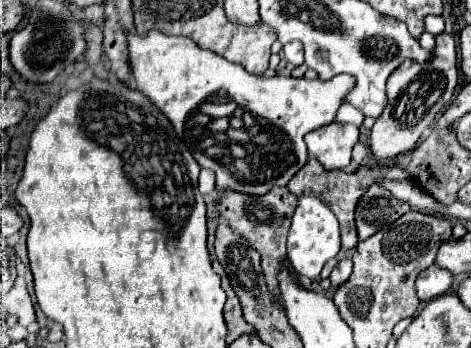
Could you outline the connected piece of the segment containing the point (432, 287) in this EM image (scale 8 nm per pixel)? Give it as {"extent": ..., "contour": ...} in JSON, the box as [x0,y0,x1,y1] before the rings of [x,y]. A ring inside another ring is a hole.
{"extent":[416,265,452,303],"contour":[[[436,265],[424,269],[416,279],[416,293],[418,299],[424,303],[432,301],[438,295],[444,295],[450,287],[452,287],[452,273]]]}

